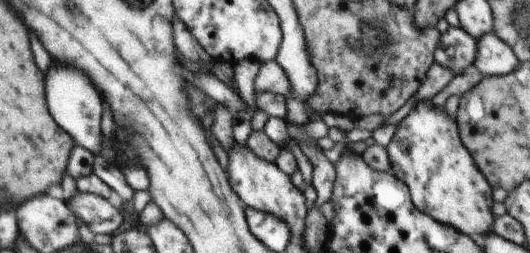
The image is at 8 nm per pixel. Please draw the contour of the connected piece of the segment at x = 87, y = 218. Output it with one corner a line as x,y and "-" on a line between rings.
77,192
71,201
65,202
79,222
89,226
96,234
115,235
123,223
120,207
95,194

